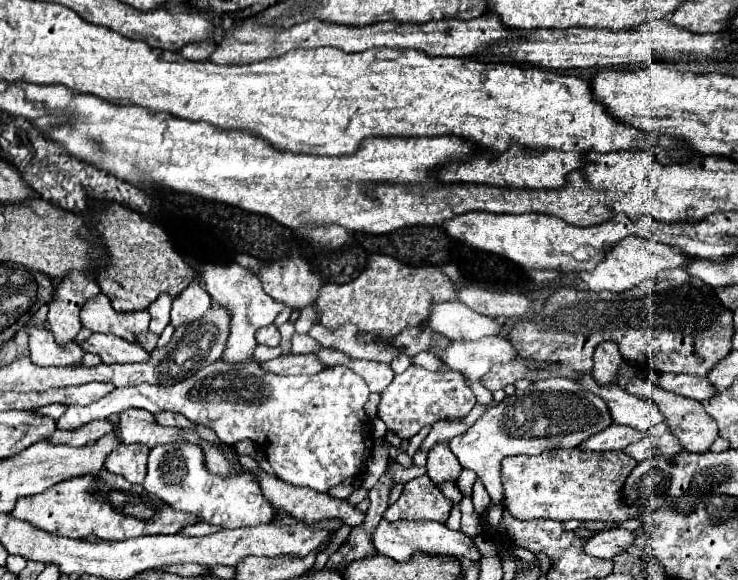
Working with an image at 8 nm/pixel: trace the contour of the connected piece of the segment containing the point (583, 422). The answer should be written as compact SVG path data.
M550 377L546 381L534 381L524 391L518 389L518 393L490 407L466 433L452 437L448 445L452 453L458 457L458 461L478 475L492 503L500 503L500 461L504 457L520 453L540 455L542 451L556 447L578 447L584 439L606 429L610 423L610 411L600 397L590 395L590 391L584 391L570 379Z

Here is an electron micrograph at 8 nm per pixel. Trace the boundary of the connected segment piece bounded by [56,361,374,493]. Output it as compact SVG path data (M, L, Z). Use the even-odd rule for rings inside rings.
M216 361L182 383L116 387L110 395L92 405L68 407L56 423L60 429L74 429L82 423L104 419L130 407L146 409L150 413L182 413L192 423L212 427L228 445L252 439L266 447L266 459L282 481L292 483L294 487L310 487L328 493L330 487L360 475L368 463L374 447L374 441L370 443L372 435L364 413L368 395L366 381L344 365L326 367L314 375L276 377L262 371L256 361L240 365Z

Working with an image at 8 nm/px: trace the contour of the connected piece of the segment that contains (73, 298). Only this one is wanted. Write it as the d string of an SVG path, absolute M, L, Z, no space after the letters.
M70 271L56 287L54 301L48 305L48 327L56 337L58 345L66 345L74 341L78 331L82 329L80 311L86 299L98 297L98 283L80 271Z

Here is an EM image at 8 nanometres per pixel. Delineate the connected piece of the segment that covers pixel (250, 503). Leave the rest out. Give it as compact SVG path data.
M166 443L154 447L148 457L144 489L176 511L194 515L198 523L208 523L220 529L282 525L274 519L274 507L266 503L254 473L242 471L242 475L230 475L230 479L210 475L210 471L206 471L206 455L202 455L202 447L196 443Z

